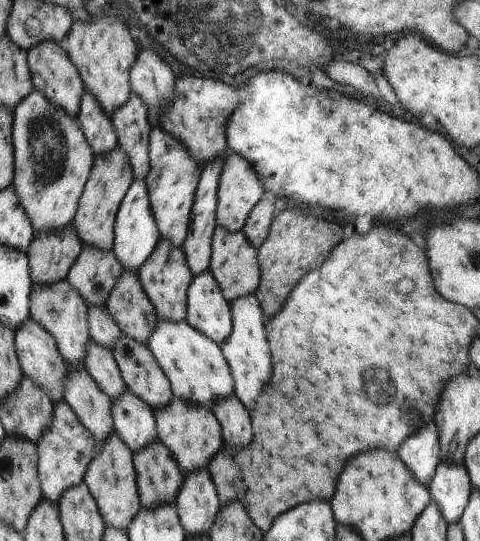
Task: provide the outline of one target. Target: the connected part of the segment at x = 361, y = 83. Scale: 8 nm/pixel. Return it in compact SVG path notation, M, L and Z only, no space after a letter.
M332 61L327 65L328 67L324 71L332 81L352 85L358 91L362 91L364 95L376 95L380 99L380 93L376 93L376 87L374 87L374 79L360 65L356 65L352 61L350 63L348 61Z

